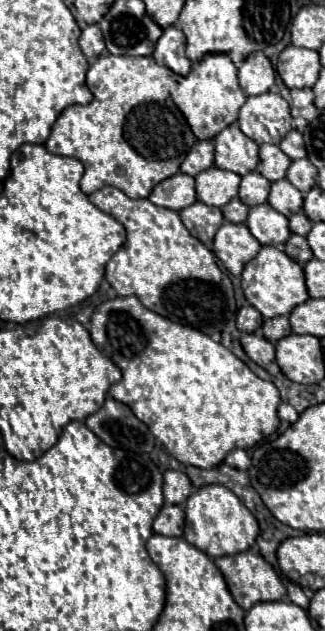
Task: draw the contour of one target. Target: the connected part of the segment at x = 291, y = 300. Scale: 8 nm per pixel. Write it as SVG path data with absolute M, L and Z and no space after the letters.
M263 247L259 255L245 265L243 275L241 275L241 287L243 287L247 301L267 319L289 315L297 305L309 299L305 277L303 277L303 267L277 247Z

